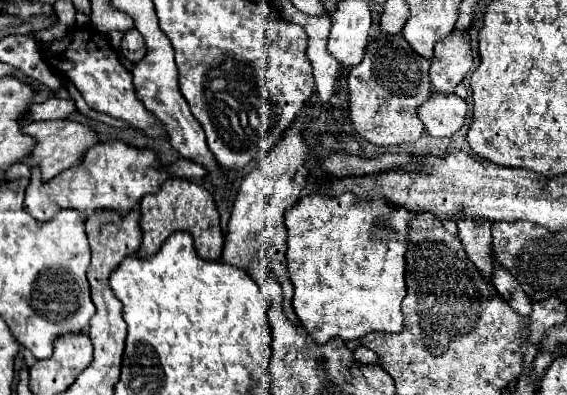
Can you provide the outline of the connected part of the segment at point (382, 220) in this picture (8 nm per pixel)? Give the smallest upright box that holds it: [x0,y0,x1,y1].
[285,192,411,344]

